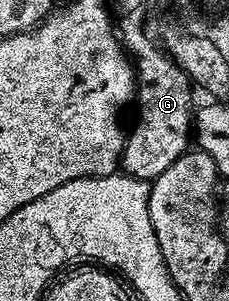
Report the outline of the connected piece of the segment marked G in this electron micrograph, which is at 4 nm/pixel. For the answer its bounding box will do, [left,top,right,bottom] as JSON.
[120,17,196,181]

